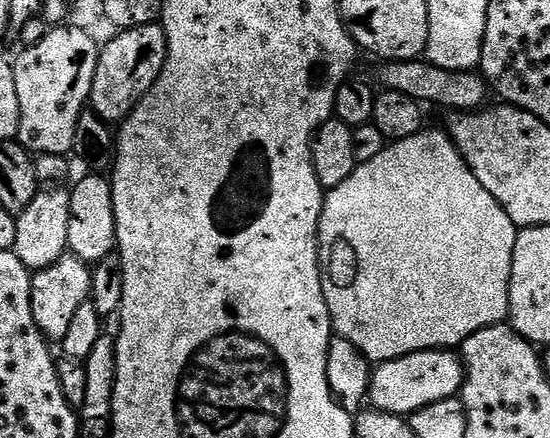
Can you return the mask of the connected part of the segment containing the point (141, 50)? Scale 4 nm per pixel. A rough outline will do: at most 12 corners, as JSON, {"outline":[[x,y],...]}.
{"outline":[[162,23],[119,30],[99,49],[89,101],[127,119],[167,61]]}

